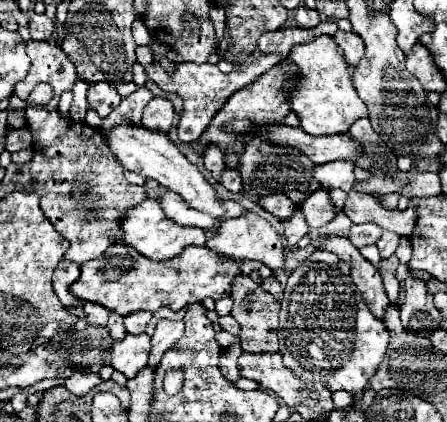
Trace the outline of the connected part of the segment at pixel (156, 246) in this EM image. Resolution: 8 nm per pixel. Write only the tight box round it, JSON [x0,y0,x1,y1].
[122,197,206,261]

